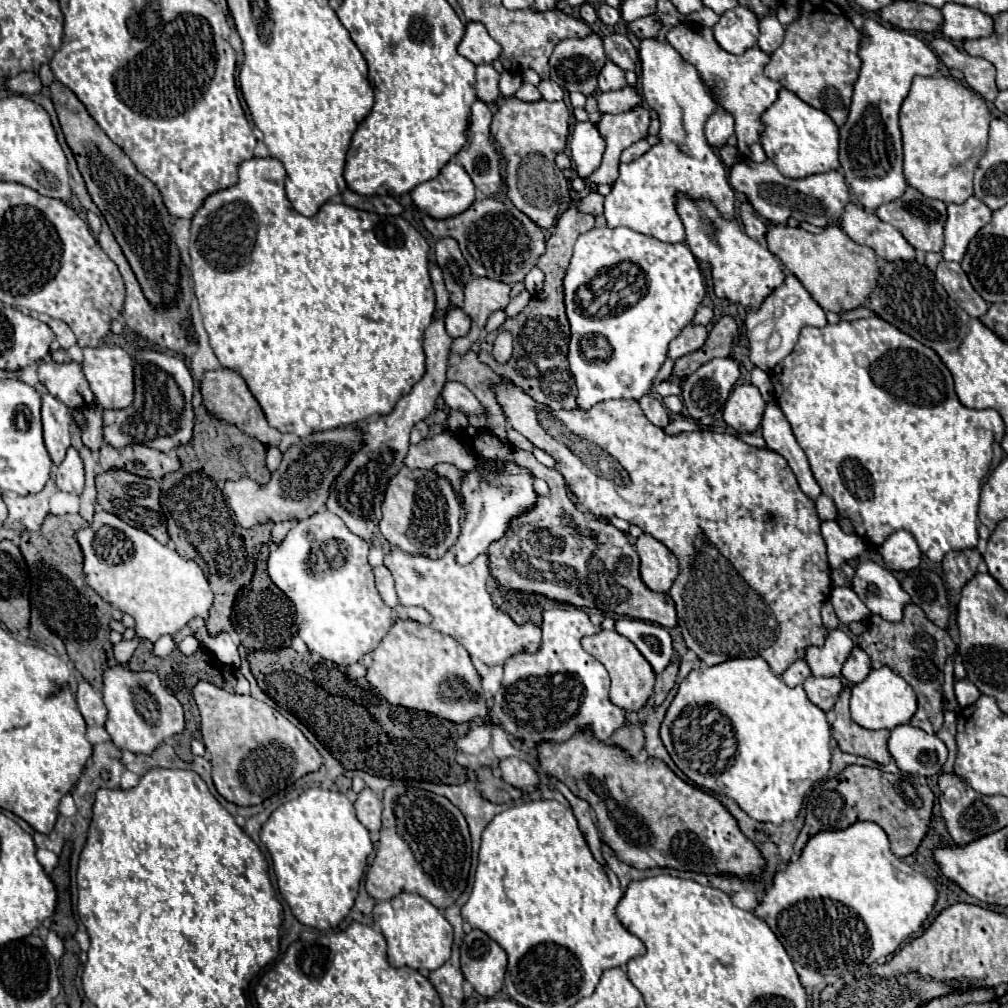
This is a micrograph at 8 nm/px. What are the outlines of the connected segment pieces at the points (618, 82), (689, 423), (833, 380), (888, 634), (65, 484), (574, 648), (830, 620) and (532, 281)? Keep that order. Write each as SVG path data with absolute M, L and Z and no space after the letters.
M608 60L598 76L598 88L602 92L608 92L608 90L618 90L618 88L624 88L626 86L626 78L624 78L624 70L618 68L612 60Z
M676 418L676 420L672 420L672 422L664 428L664 432L670 434L670 436L680 434L680 432L684 432L684 430L698 430L698 424L696 424L694 420L690 420L690 418Z
M872 316L872 318L854 320L854 322L840 322L836 326L828 324L822 330L814 328L814 326L804 326L792 354L780 364L780 368L782 368L782 372L780 372L782 386L778 390L780 394L778 394L776 402L782 408L784 416L788 418L792 432L796 436L796 442L804 450L804 454L810 462L810 470L812 470L814 478L818 480L822 492L834 500L838 514L852 522L854 532L858 536L862 536L868 544L880 546L890 534L894 534L898 530L906 530L916 538L922 554L926 554L932 562L940 562L944 558L944 554L950 550L966 550L966 548L976 546L980 488L982 488L982 482L986 480L986 474L990 474L990 470L1004 456L1004 452L1000 448L1004 424L1002 424L1002 418L996 410L970 410L958 402L958 396L956 396L954 384L952 384L952 376L934 350L922 346L920 342L898 332L894 326L886 324L884 320L878 320L876 316Z
M908 604L904 610L904 620L898 624L882 620L880 616L872 616L870 628L858 636L858 646L872 658L874 668L888 666L894 674L902 676L914 688L920 710L912 716L910 724L922 728L928 734L940 730L944 722L944 696L942 696L944 662L948 654L956 650L956 644L952 642L948 632L930 622L922 608L918 608L916 604Z
M74 448L68 450L64 462L56 470L56 486L62 492L76 494L76 496L80 496L84 490L84 466Z
M556 604L551 609L543 611L540 628L542 644L538 652L516 654L510 660L506 660L502 686L494 696L492 716L500 722L504 732L518 740L526 750L536 750L542 742L566 742L582 730L592 730L592 736L596 740L606 742L614 734L614 730L626 724L626 712L614 706L608 698L610 678L606 668L594 656L590 656L580 644L584 636L594 636L600 632L600 628L590 622L588 614L582 608L563 604Z
M828 600L822 604L822 622L824 622L824 626L828 630L834 630L838 626L838 618L836 618L834 608L832 608L832 604Z
M532 268L532 270L528 272L526 280L524 280L524 286L526 286L526 290L528 290L532 296L538 294L538 292L542 290L542 286L544 286L544 272L542 272L540 268Z

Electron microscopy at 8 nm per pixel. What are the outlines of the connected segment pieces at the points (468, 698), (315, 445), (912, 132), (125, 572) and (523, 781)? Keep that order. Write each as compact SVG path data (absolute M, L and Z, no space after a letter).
M408 618L396 620L372 656L374 664L368 668L366 678L386 702L424 710L456 724L484 718L486 708L480 702L480 676L466 648L452 636Z
M334 428L324 432L314 432L294 444L284 452L280 468L272 474L266 484L258 484L250 478L228 480L224 486L224 496L242 528L252 528L268 520L304 520L316 514L328 496L328 488L346 466L350 454L360 448L360 432L354 428Z
M916 76L900 110L906 182L924 196L946 204L962 204L970 198L974 170L986 154L990 118L984 98L954 78Z
M100 510L94 514L92 524L76 536L84 550L86 582L106 602L136 620L135 637L113 646L119 664L130 661L142 638L156 642L164 634L176 634L196 616L204 620L208 618L214 596L198 564L184 560L178 552L160 544L148 532L132 528L118 516Z
M504 758L504 760L500 760L500 770L502 770L502 778L516 788L538 786L540 784L538 772L532 768L532 764L528 764L522 758Z

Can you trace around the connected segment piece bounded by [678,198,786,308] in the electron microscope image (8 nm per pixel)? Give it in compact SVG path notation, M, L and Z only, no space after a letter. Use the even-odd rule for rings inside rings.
M678 198L678 214L684 222L686 244L692 254L712 266L712 282L718 298L728 298L748 308L760 308L766 296L784 284L786 274L782 262L766 246L744 234L736 220L724 220L710 202Z

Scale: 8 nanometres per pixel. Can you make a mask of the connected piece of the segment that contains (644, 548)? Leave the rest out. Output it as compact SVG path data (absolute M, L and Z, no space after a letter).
M642 534L634 550L640 556L640 578L652 592L668 592L678 576L676 556L650 534Z

